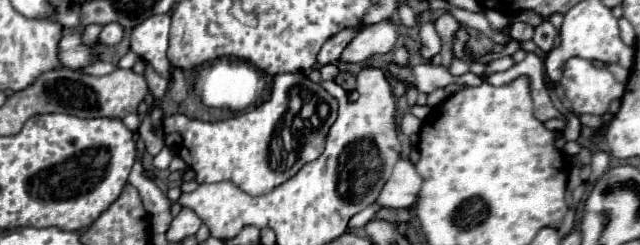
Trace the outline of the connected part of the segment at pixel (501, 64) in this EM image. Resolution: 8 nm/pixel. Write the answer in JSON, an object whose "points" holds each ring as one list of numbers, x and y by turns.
{"points":[[501,57,501,59,495,59,495,61,491,61,491,63,489,63,489,67,487,67,487,73,485,73,485,75,495,73,495,71,505,71,505,69,509,69,513,63,515,63,515,61,513,61,511,57]]}

